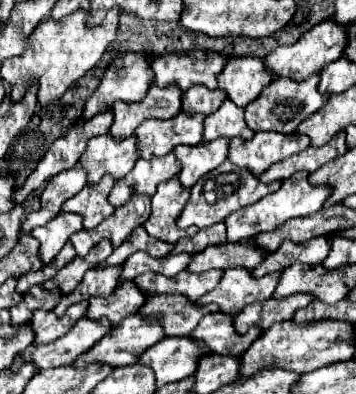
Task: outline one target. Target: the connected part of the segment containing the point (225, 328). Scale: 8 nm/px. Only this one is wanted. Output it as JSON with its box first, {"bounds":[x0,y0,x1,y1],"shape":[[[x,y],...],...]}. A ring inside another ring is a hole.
{"bounds":[190,314,260,358],"shape":[[[206,314],[196,330],[192,330],[190,338],[202,342],[208,348],[208,354],[224,354],[240,358],[244,350],[260,336],[260,330],[250,330],[244,336],[238,336],[232,330],[232,318],[226,314]]]}

